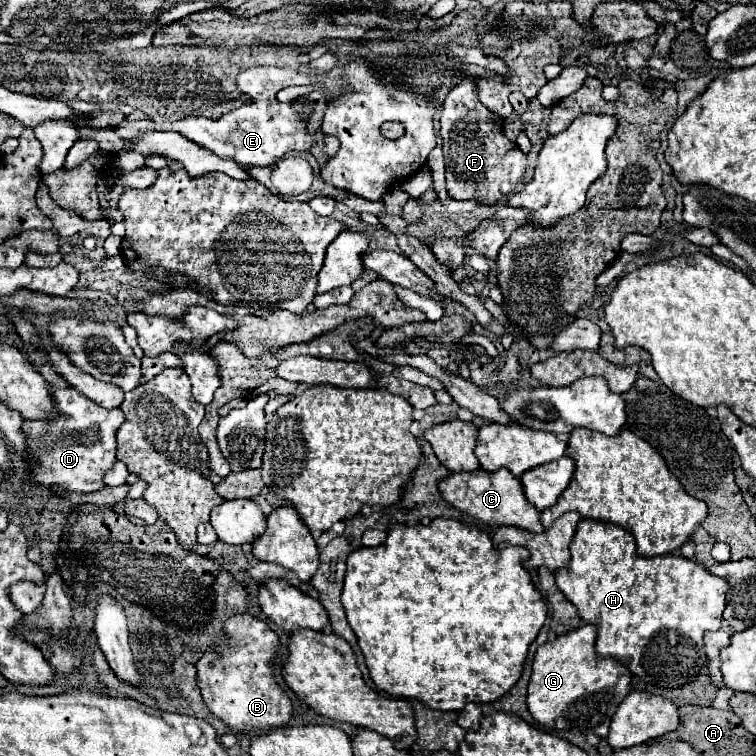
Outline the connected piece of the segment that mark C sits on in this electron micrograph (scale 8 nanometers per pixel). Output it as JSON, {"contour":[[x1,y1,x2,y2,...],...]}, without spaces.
{"contour":[[500,468,496,472,456,472,446,476,440,482,440,492,442,496,458,510,478,518,480,522,488,524,488,526,518,526,524,528,528,532,540,534,544,530,544,526,540,524,540,514,538,510,526,500,522,484,516,476,512,476,512,472,508,472,506,468]]}

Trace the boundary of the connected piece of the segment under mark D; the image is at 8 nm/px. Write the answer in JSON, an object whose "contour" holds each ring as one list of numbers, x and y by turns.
{"contour":[[74,388,56,390,52,394,52,400,60,416,54,416,50,420,22,420,22,432,26,436,24,446,26,446,26,454,30,456,30,466,28,466,30,476,28,478,46,488,58,486,62,490,76,490,76,492,96,492,104,488,102,476,116,460,116,432,124,422,122,410,120,408,104,410,96,406,92,400,88,400,86,396,82,396,80,392,76,392]]}

